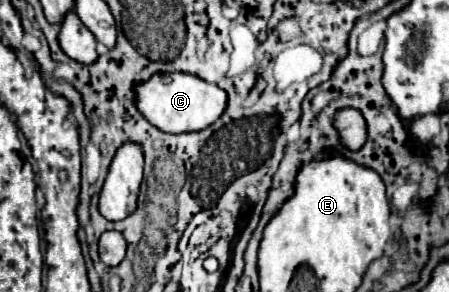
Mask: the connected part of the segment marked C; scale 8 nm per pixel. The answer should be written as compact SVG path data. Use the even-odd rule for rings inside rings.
M186 72L172 74L154 74L148 80L134 84L134 104L140 114L158 130L180 134L180 132L198 132L210 126L226 108L226 92L216 84L208 84L202 78Z

